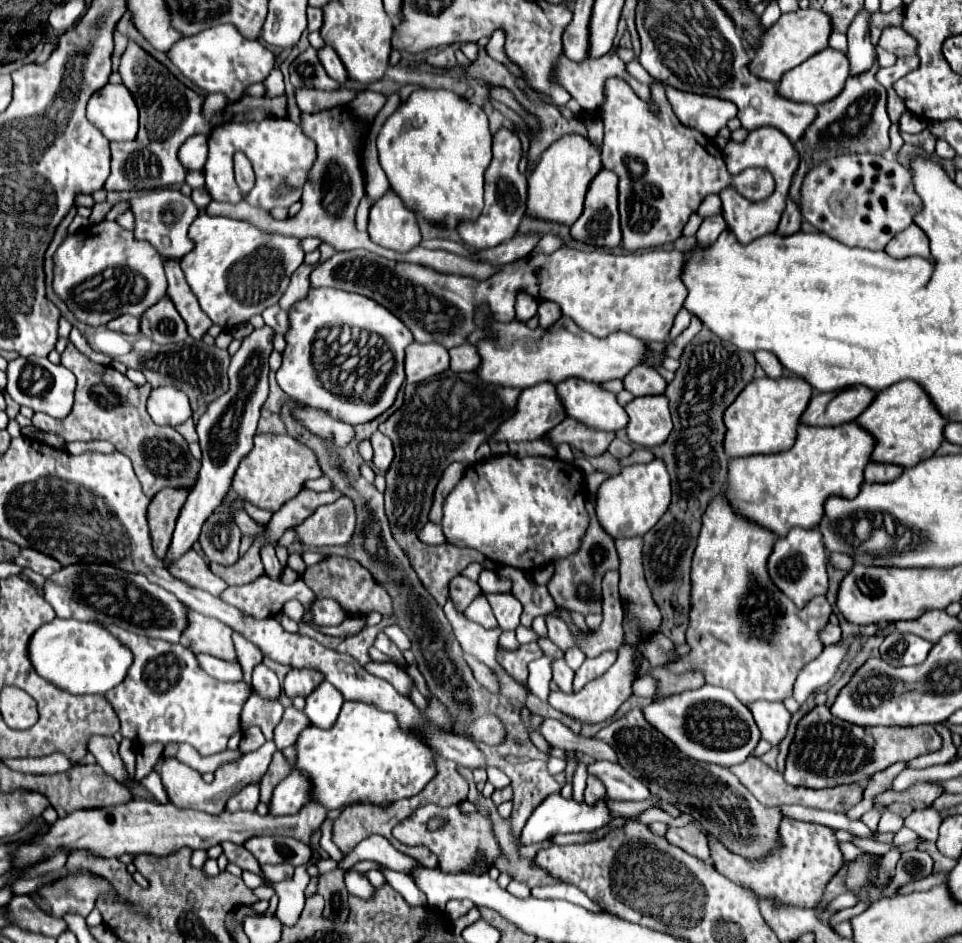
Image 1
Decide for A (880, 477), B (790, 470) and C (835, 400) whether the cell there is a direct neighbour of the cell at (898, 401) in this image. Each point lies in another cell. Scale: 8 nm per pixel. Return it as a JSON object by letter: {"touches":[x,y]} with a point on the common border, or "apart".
{"A":{"touches":[887,463]},"B":{"touches":[869,435]},"C":{"touches":[865,408]}}

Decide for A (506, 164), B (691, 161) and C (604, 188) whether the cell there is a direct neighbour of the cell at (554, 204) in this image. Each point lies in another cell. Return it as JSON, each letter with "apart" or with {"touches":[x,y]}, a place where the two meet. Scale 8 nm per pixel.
{"A":{"touches":[526,193]},"B":{"touches":[600,157]},"C":{"touches":[584,197]}}

